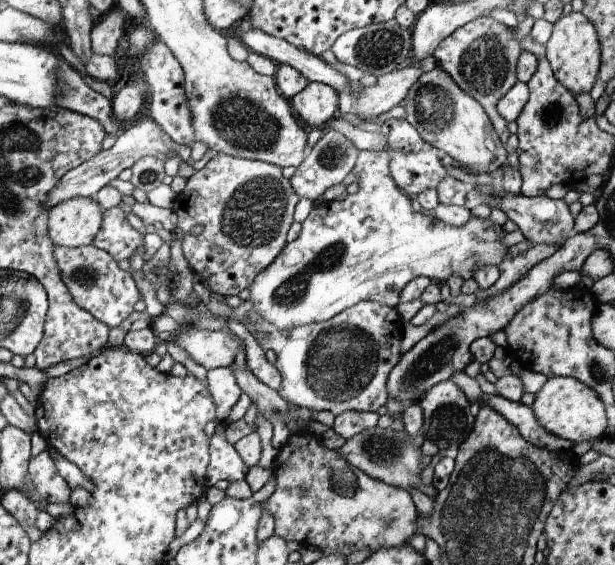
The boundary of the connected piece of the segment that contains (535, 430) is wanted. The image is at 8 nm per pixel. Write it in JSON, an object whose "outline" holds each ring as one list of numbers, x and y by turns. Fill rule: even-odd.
{"outline":[[481,394,478,397,479,408,486,405,495,413,501,414,512,426,518,428,519,433,529,443,539,448,551,451,572,450,575,444,567,438,559,438,549,434,537,424,530,406,522,405,520,402,509,401,500,395]]}

